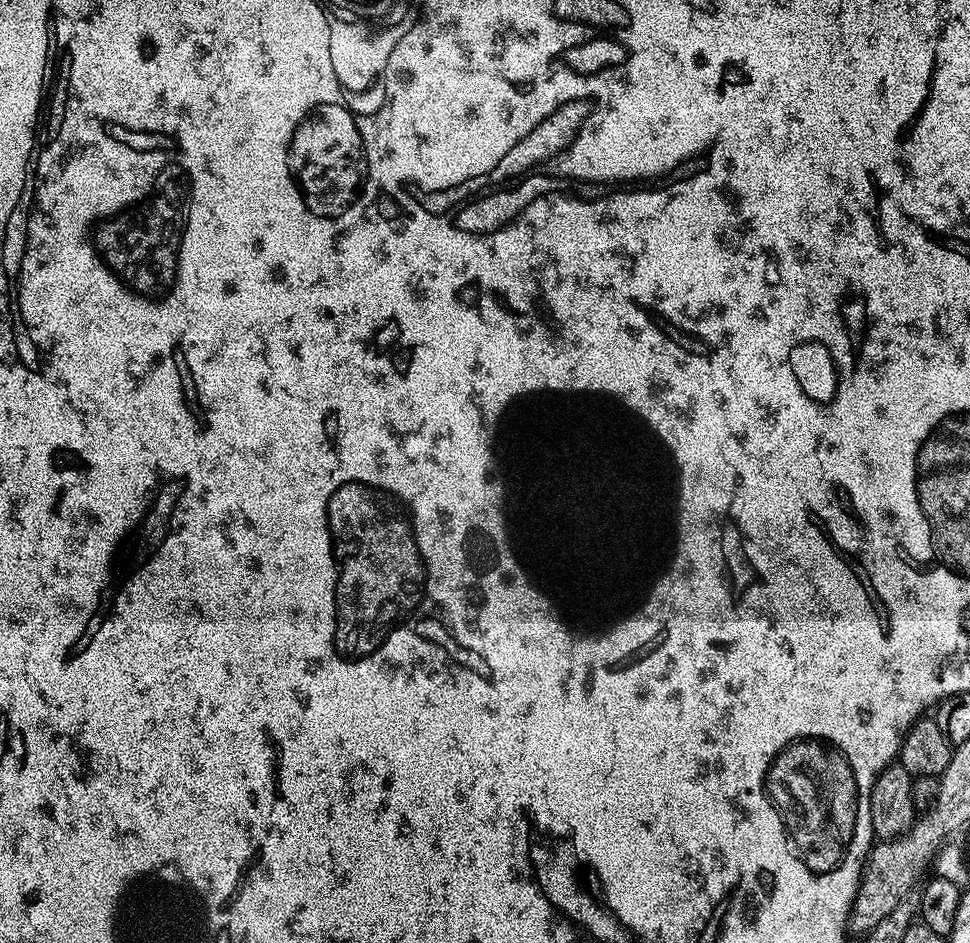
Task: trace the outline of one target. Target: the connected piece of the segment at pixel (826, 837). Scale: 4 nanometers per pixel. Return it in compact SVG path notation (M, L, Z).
M809 732L808 734L798 734L797 736L788 736L788 740L784 740L784 742L790 742L790 748L778 758L778 762L776 762L776 766L772 768L772 772L770 772L770 790L772 790L772 796L776 798L776 802L774 802L774 808L780 808L782 810L782 814L784 814L784 818L786 818L786 822L790 824L790 834L792 834L792 838L794 838L794 844L796 844L796 848L798 848L798 852L806 858L806 862L810 864L810 866L814 866L814 868L828 868L828 866L832 866L832 876L836 876L836 872L840 872L840 868L844 868L844 864L848 864L848 856L852 856L852 844L856 844L856 828L860 828L860 820L864 820L864 816L870 816L870 794L872 792L860 792L860 776L856 776L856 764L852 764L852 756L848 756L848 752L844 752L844 748L840 748L840 744L836 744L836 740L832 740L832 736L824 736L824 732Z

